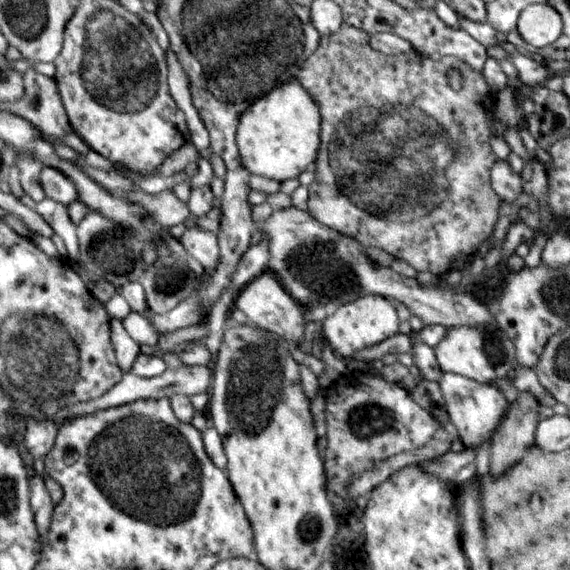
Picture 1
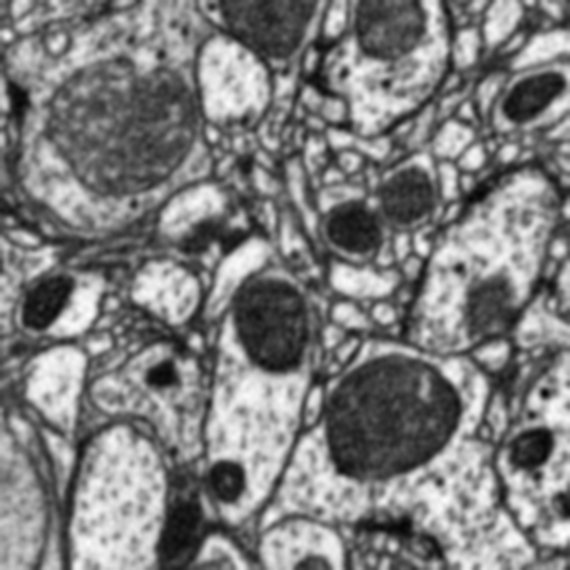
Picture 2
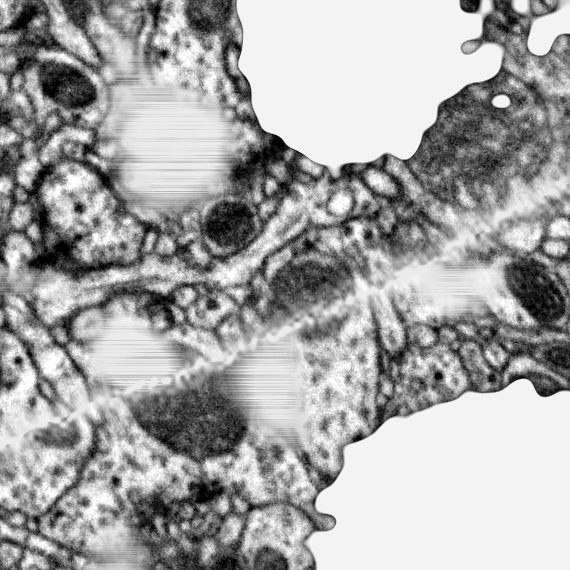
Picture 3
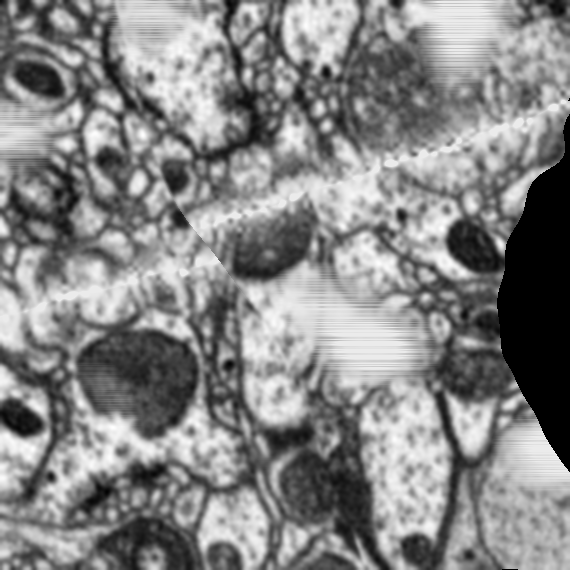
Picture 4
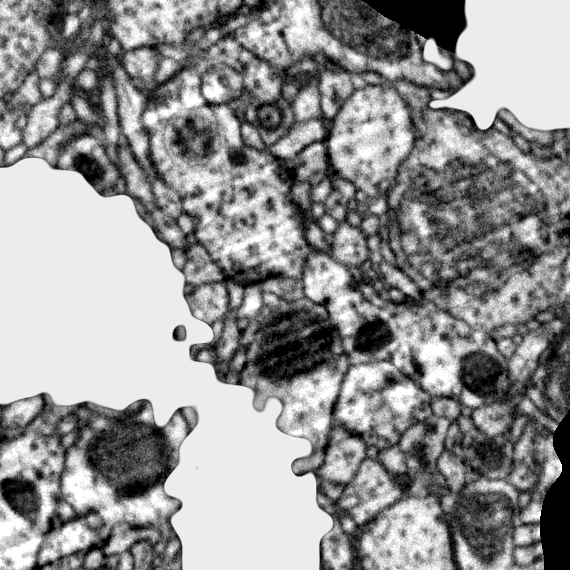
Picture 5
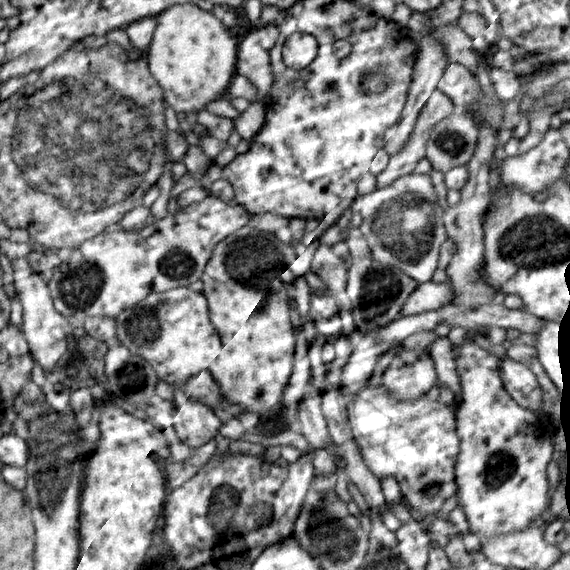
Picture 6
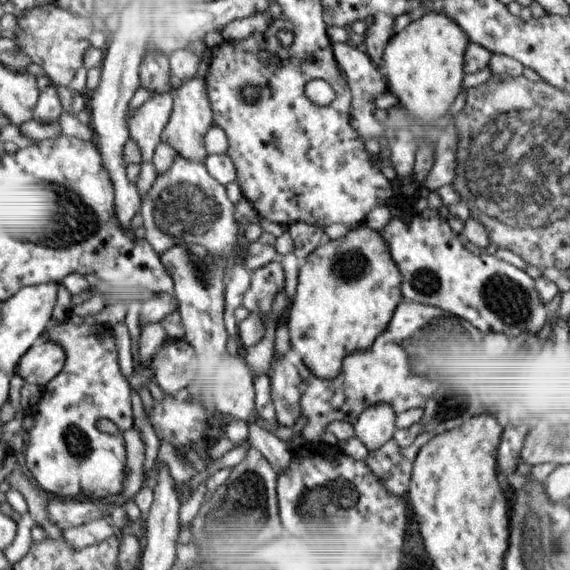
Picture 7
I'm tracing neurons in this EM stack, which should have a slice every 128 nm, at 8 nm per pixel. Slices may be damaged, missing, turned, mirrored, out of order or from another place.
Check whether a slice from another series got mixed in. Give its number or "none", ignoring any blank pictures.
none

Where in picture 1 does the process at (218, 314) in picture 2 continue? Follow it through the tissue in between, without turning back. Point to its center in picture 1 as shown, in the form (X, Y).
(266, 302)

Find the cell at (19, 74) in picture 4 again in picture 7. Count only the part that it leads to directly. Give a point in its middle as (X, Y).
(146, 126)

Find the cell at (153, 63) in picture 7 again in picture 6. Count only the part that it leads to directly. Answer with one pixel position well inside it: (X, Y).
(438, 105)

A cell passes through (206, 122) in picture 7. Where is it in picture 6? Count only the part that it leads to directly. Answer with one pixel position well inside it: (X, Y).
(430, 65)

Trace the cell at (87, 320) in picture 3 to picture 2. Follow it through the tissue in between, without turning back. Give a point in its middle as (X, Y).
(492, 354)

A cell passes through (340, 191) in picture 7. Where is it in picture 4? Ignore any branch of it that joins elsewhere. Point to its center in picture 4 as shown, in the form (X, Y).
(181, 61)

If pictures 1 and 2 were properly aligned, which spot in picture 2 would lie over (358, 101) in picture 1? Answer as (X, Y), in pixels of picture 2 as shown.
(162, 63)

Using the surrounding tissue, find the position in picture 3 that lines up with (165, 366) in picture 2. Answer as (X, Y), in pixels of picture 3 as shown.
(417, 363)

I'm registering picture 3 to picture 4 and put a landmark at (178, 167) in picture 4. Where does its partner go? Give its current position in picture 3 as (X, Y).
(239, 211)

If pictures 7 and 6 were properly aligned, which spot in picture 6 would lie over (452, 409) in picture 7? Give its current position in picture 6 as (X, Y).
(135, 392)

